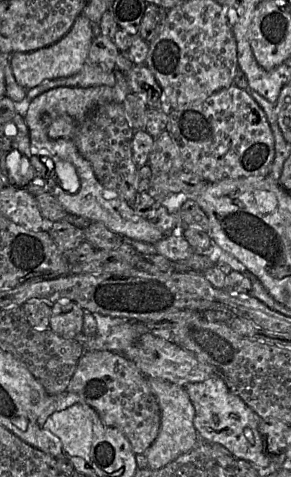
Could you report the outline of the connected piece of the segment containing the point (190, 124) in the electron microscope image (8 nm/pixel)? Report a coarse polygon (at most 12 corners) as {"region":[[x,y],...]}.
{"region":[[234,84],[169,110],[183,170],[265,176],[266,114]]}

